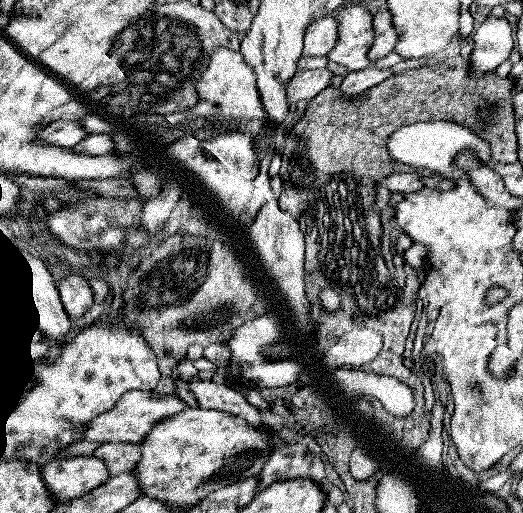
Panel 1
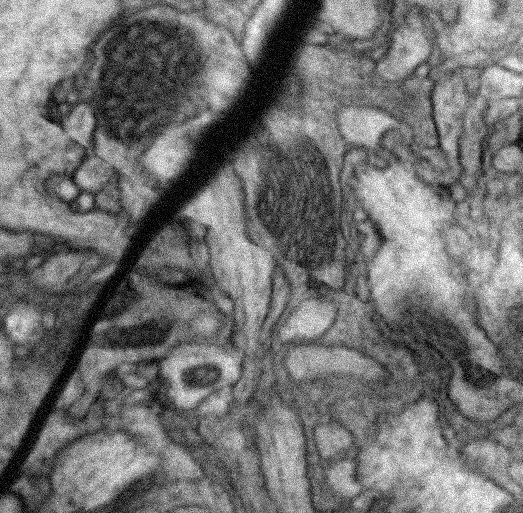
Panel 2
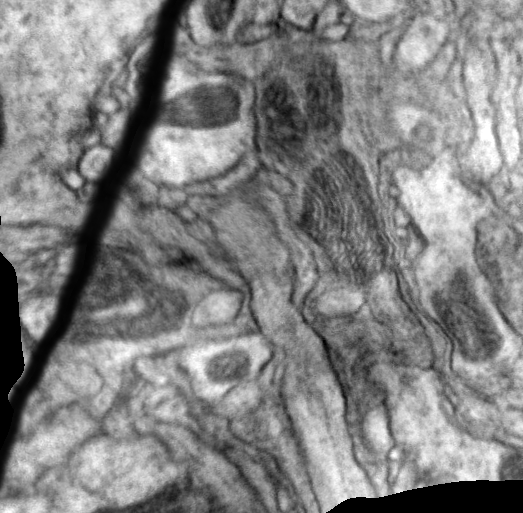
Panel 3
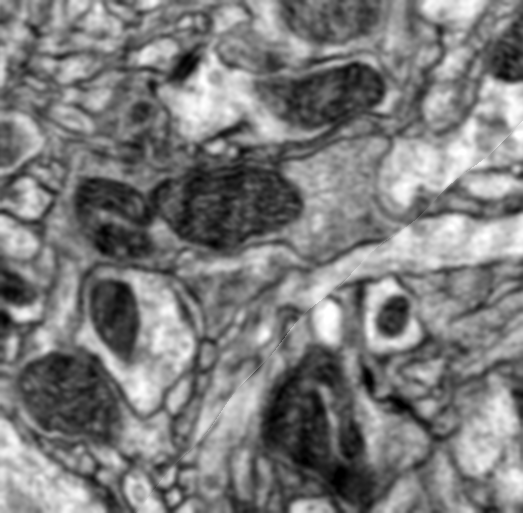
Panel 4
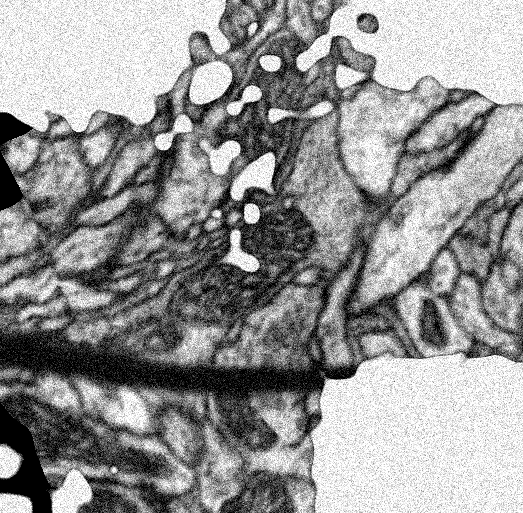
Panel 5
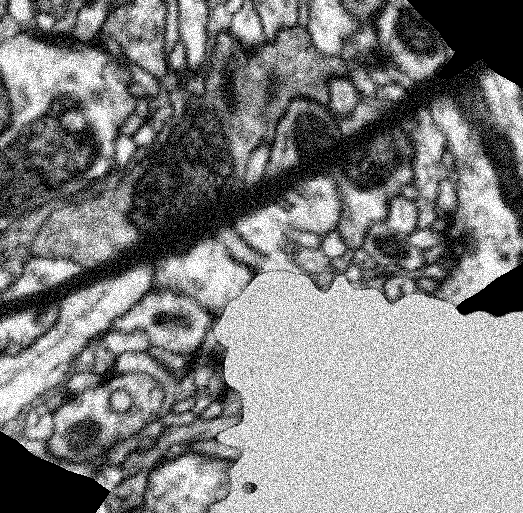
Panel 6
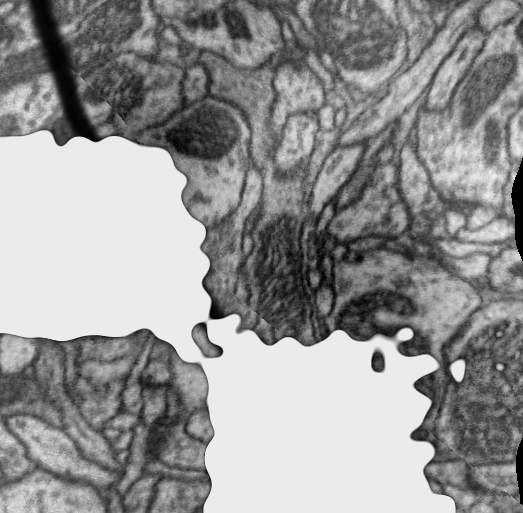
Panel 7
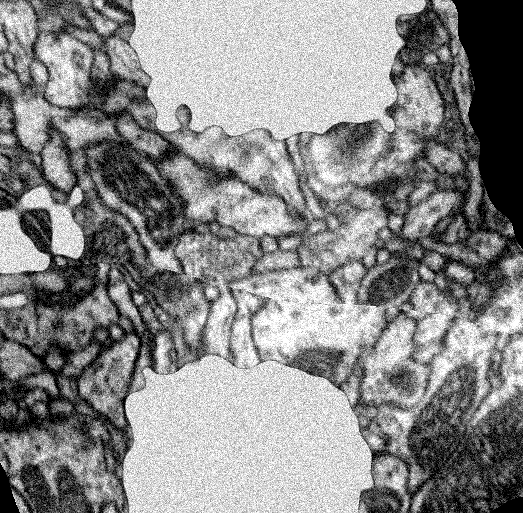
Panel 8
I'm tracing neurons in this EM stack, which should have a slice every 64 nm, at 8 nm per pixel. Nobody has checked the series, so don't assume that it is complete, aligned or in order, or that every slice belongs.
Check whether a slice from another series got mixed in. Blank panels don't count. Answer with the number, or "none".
none

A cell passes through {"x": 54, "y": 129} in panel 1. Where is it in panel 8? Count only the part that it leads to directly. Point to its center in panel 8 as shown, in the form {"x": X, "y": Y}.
{"x": 456, "y": 230}

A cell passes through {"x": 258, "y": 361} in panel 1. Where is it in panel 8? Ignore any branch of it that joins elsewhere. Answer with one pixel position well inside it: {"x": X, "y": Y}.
{"x": 126, "y": 63}

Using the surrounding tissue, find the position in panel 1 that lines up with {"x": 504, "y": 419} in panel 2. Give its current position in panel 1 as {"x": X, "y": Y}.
{"x": 499, "y": 465}

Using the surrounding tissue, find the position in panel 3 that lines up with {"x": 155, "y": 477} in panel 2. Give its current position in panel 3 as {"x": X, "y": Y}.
{"x": 191, "y": 482}

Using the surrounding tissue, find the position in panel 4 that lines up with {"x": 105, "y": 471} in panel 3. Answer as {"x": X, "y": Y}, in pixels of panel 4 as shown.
{"x": 483, "y": 441}

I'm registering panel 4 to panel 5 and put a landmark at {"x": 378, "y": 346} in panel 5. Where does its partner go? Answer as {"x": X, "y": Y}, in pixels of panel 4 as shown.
{"x": 327, "y": 311}

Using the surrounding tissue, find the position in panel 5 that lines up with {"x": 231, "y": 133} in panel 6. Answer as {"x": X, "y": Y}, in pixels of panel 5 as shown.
{"x": 191, "y": 327}

